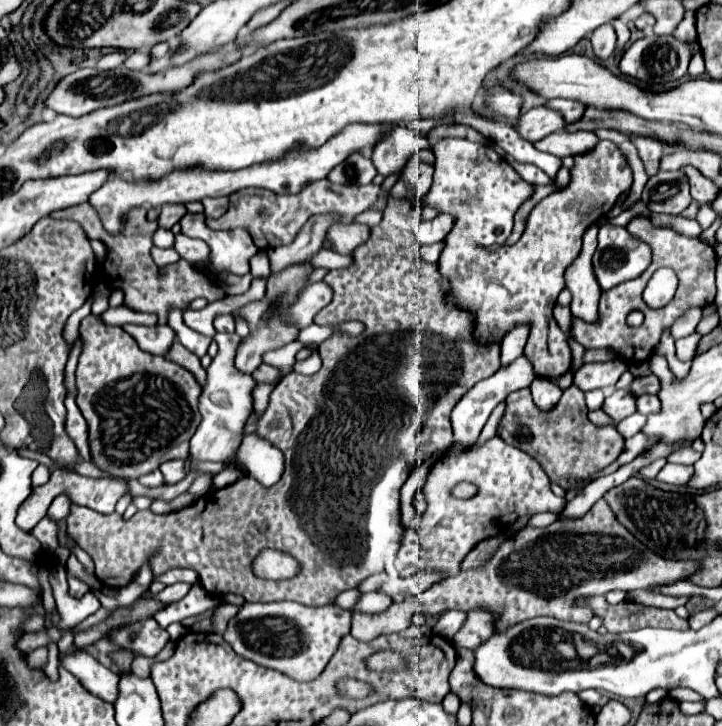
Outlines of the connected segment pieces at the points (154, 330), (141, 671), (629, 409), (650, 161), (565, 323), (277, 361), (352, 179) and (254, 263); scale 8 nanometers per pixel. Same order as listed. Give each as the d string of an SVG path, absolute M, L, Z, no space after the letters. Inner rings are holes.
M126 323L122 327L124 327L126 333L130 333L136 339L136 343L142 351L148 351L148 353L154 353L154 355L164 355L164 347L170 347L172 339L176 335L168 325L146 327L146 325Z
M172 645L172 651L166 653L164 657L162 657L162 653L164 653L164 649L162 649L154 659L148 659L148 657L136 657L136 659L132 661L132 671L134 671L138 677L148 677L148 675L150 675L150 665L156 663L156 661L164 661L164 659L168 659L168 657L174 653L174 645Z
M628 389L612 391L612 395L606 397L602 409L614 419L614 425L620 423L624 417L636 413L636 395Z
M630 135L630 137L638 147L638 155L642 157L642 161L646 165L646 173L654 175L658 171L658 161L662 157L662 143L648 139L648 137L634 137L634 135Z
M554 307L554 317L556 317L560 329L568 335L570 345L572 345L574 349L580 349L580 345L578 345L576 341L572 341L572 339L570 339L570 333L568 333L568 331L570 331L570 323L572 323L572 313L570 313L570 309L568 309L568 307Z
M292 341L288 345L284 345L282 349L272 349L272 351L266 351L264 353L264 363L268 365L274 365L276 369L282 369L282 377L286 377L288 373L294 371L294 363L296 363L296 353L306 347L298 341Z
M352 153L344 163L328 173L328 179L338 185L368 185L378 175L376 167L362 153Z
M266 252L256 253L252 259L250 259L250 273L254 277L268 277L268 257Z

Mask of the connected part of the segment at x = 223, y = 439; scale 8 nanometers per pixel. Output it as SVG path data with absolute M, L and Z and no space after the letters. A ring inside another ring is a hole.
M216 333L214 341L218 343L218 355L212 359L208 367L208 381L200 395L200 413L202 423L198 425L196 435L190 441L190 457L194 461L226 461L232 451L236 451L242 443L244 423L252 411L250 391L256 385L252 375L244 375L234 367L234 355L240 345L240 337L236 333Z

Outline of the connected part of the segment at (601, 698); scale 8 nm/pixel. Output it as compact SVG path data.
M582 691L580 695L578 695L580 699L584 699L584 703L588 703L588 705L598 705L598 707L604 707L610 699L606 697L606 695L602 695L602 693L598 693L598 691Z

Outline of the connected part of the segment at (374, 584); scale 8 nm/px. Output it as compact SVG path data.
M385 572L372 575L368 579L364 580L359 586L358 590L361 593L367 593L379 589L386 581L387 574Z

